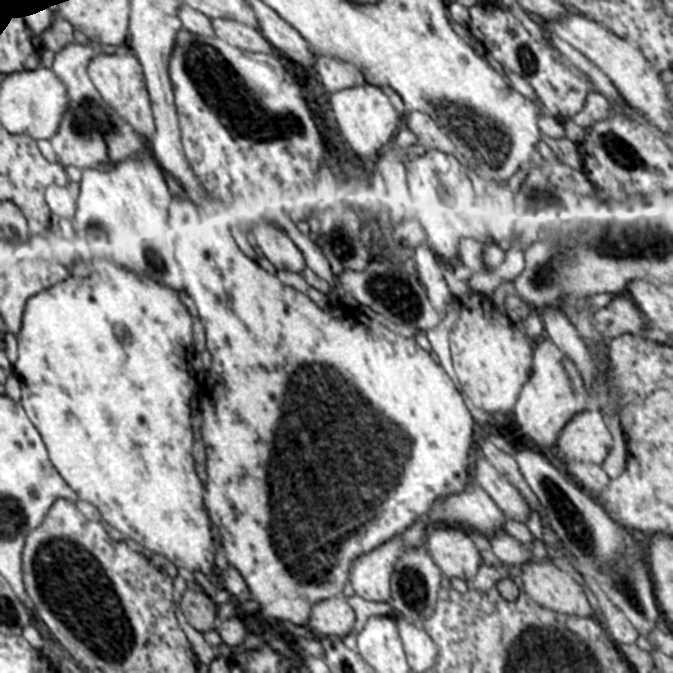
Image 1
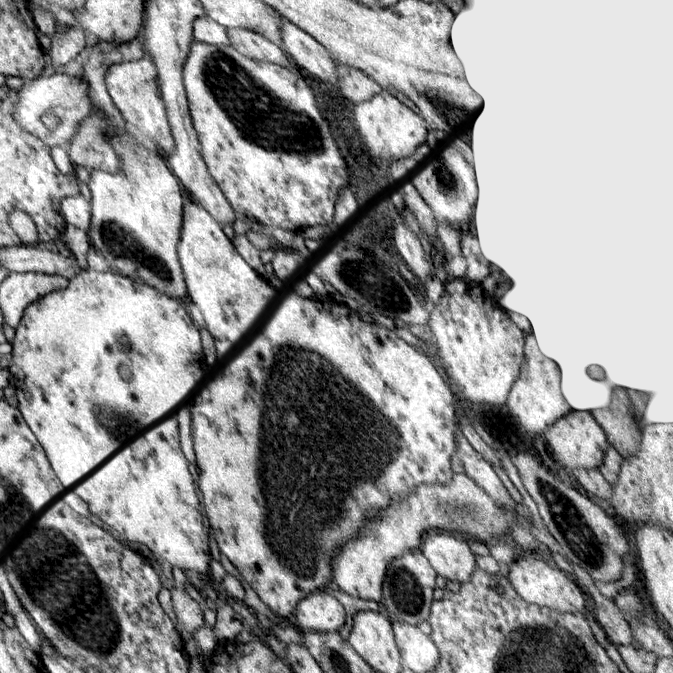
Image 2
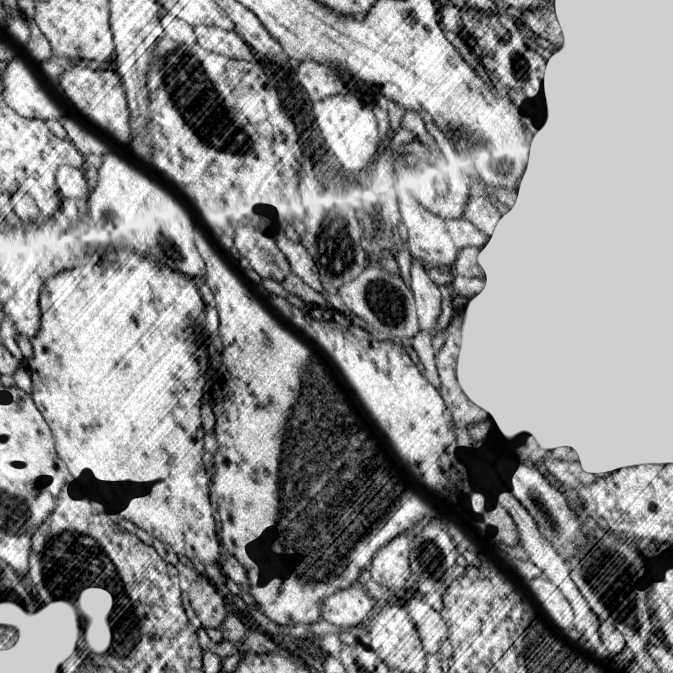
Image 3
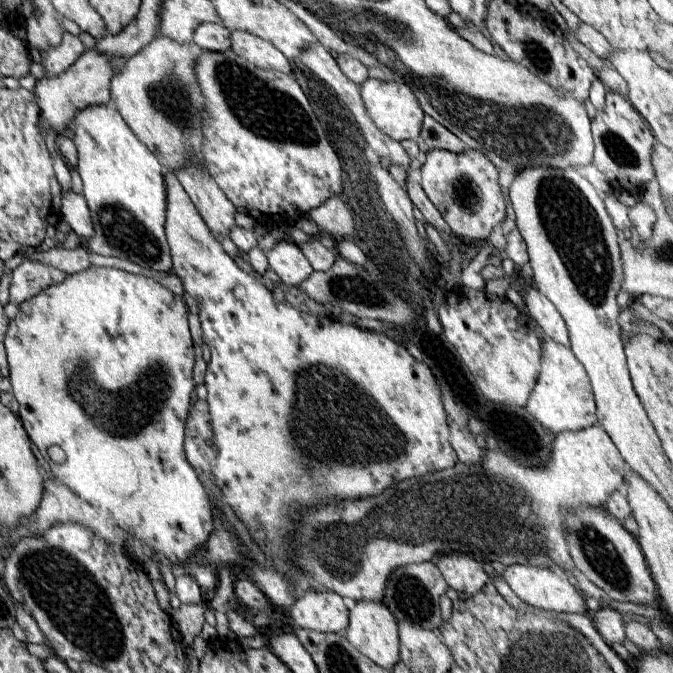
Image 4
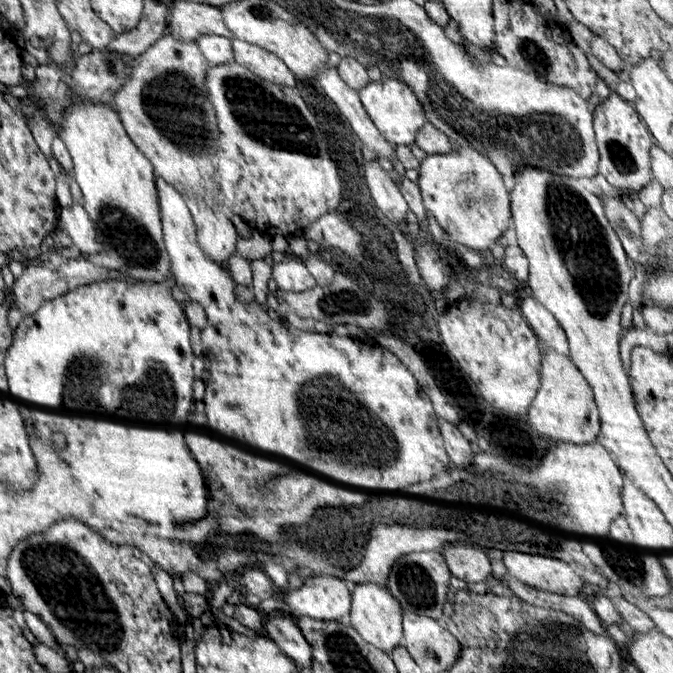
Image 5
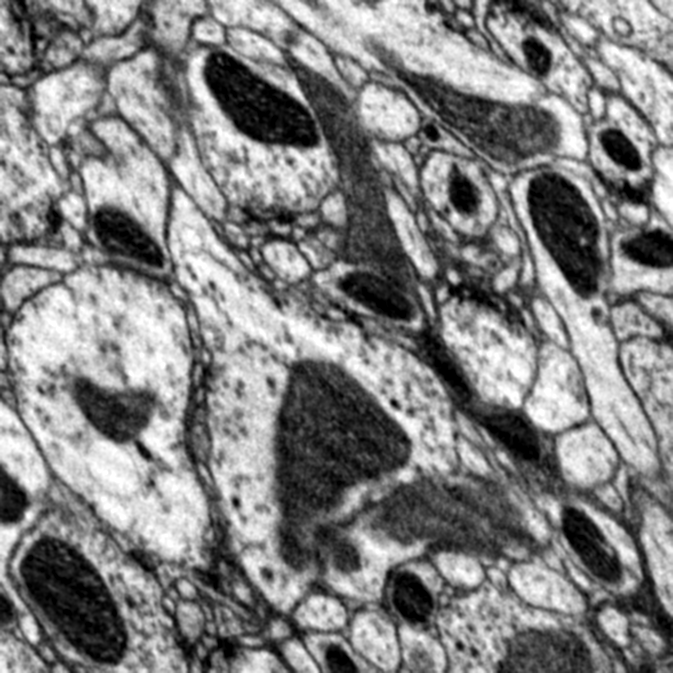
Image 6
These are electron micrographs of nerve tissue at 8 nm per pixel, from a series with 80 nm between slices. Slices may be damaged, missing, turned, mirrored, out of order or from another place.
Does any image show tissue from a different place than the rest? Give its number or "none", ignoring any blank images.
none

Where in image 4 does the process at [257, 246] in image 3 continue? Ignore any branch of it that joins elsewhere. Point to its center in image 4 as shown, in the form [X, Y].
[287, 259]

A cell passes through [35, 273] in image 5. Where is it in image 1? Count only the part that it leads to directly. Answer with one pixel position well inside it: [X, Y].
[13, 285]

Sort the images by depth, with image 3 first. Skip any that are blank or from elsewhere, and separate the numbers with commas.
3, 1, 2, 6, 4, 5

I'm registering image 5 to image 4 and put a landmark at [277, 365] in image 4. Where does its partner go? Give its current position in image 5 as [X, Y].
[275, 379]

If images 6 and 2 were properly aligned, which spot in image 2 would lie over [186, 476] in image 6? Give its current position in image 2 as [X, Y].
[178, 468]

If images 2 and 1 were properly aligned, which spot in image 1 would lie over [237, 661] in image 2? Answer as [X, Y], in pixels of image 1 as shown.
[245, 664]

